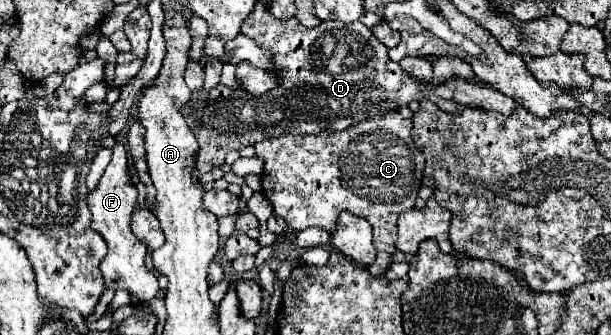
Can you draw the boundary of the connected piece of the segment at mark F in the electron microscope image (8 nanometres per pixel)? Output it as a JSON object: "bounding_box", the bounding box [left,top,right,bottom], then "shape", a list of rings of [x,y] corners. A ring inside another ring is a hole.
{"bounding_box":[87,141,159,303],"shape":[[[117,141],[111,151],[113,151],[111,163],[107,165],[97,187],[93,191],[89,191],[89,195],[87,195],[89,197],[87,205],[89,205],[91,215],[93,215],[91,227],[109,245],[109,253],[101,261],[101,273],[103,273],[105,289],[127,289],[137,299],[137,303],[149,303],[157,295],[159,283],[157,283],[157,277],[145,267],[147,247],[131,233],[131,227],[129,227],[131,213],[137,207],[137,187],[131,183],[125,145],[121,141]]]}

